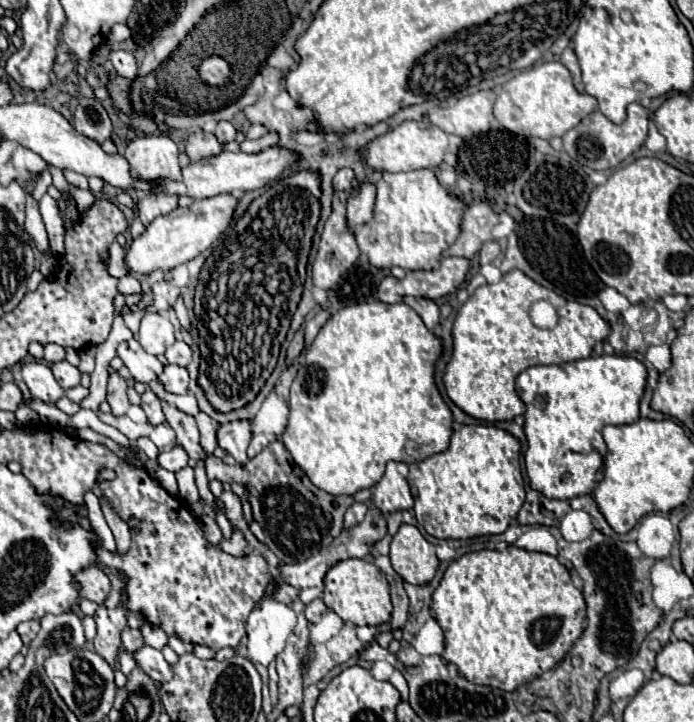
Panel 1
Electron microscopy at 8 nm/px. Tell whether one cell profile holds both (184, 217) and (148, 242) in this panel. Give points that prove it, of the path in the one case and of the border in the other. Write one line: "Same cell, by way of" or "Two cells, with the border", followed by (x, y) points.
Same cell, by way of (174, 243)

